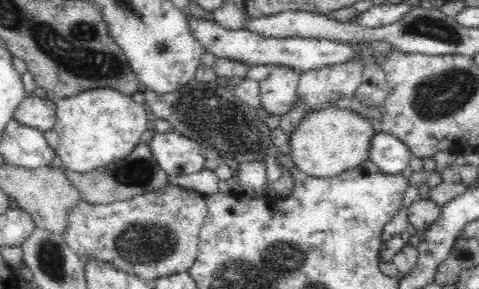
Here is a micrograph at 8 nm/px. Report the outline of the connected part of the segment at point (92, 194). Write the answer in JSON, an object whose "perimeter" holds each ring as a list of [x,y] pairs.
{"perimeter":[[[138,143],[135,149],[122,160],[114,161],[105,167],[94,168],[90,172],[78,173],[64,169],[70,183],[80,191],[80,198],[90,204],[110,204],[111,202],[130,200],[133,196],[146,192],[156,192],[168,184],[168,175],[154,159],[149,144]]]}

